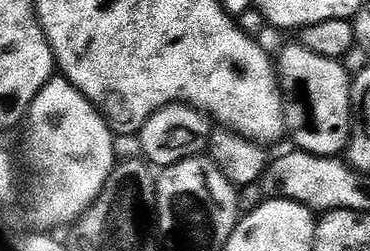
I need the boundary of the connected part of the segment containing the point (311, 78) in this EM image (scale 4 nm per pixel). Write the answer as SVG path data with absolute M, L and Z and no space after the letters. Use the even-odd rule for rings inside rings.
M303 46L290 49L288 56L288 76L304 87L308 104L312 107L312 129L301 134L299 147L316 156L339 157L352 140L353 77L350 74L348 77L348 72L340 60L320 56Z

